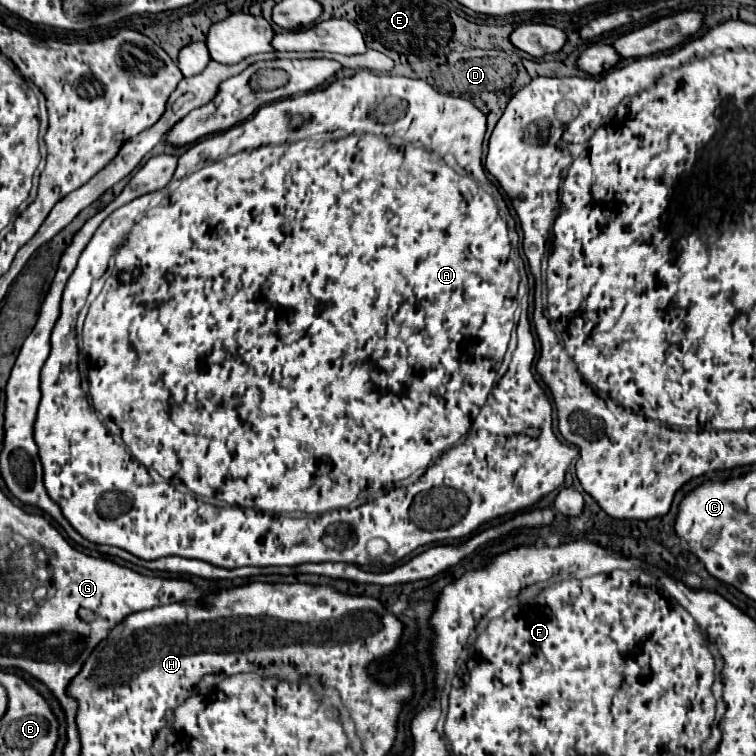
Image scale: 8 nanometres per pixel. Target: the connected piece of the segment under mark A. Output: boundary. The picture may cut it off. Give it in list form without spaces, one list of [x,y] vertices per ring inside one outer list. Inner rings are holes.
[[[360,70],[360,72],[356,72],[356,74],[354,74],[354,76],[352,76],[352,78],[342,78],[342,80],[336,80],[336,82],[332,82],[332,84],[330,84],[330,86],[328,86],[328,88],[324,88],[324,90],[316,90],[316,92],[308,92],[308,94],[300,94],[300,96],[290,96],[290,98],[284,98],[284,100],[276,100],[276,102],[272,102],[272,104],[264,104],[264,106],[262,106],[262,108],[260,108],[260,110],[258,110],[258,112],[254,112],[254,114],[252,114],[252,116],[250,116],[250,118],[248,118],[248,120],[244,120],[244,122],[242,122],[242,124],[236,124],[236,126],[232,126],[232,128],[230,128],[230,130],[226,130],[226,132],[220,132],[220,134],[214,134],[214,136],[210,136],[210,138],[206,138],[206,139],[202,139],[202,140],[200,140],[200,141],[198,141],[198,142],[197,142],[197,143],[195,143],[195,145],[194,145],[194,146],[193,146],[193,145],[192,145],[192,146],[191,146],[191,147],[190,147],[190,148],[189,148],[189,149],[188,149],[188,150],[187,150],[187,151],[186,151],[186,152],[185,152],[185,153],[184,153],[184,154],[182,154],[182,155],[181,155],[181,156],[180,156],[180,157],[179,157],[179,160],[178,160],[178,164],[177,164],[177,168],[176,168],[176,170],[175,170],[175,173],[174,173],[174,176],[173,176],[173,177],[172,177],[172,180],[171,180],[171,181],[170,181],[170,182],[169,182],[169,183],[168,183],[168,186],[166,186],[166,187],[164,187],[164,190],[157,190],[157,191],[154,191],[154,192],[151,192],[151,193],[150,193],[150,194],[145,194],[145,195],[144,195],[144,196],[140,196],[140,198],[136,198],[136,200],[132,200],[132,202],[130,202],[130,204],[126,204],[126,206],[122,206],[122,208],[118,208],[118,210],[114,210],[114,212],[112,212],[112,214],[110,214],[110,216],[108,216],[108,218],[106,218],[106,220],[104,220],[104,222],[102,222],[102,224],[100,224],[100,228],[98,228],[98,230],[96,230],[96,234],[94,234],[94,236],[92,236],[92,240],[90,240],[90,242],[88,242],[88,246],[86,246],[86,248],[84,248],[84,252],[82,252],[82,256],[80,256],[80,260],[78,260],[78,266],[76,266],[76,270],[74,270],[74,274],[72,274],[72,276],[70,276],[70,280],[68,280],[68,284],[66,284],[66,290],[64,290],[64,296],[62,296],[62,314],[60,314],[60,318],[58,318],[58,322],[56,322],[56,326],[54,326],[54,332],[52,332],[52,352],[50,352],[50,356],[48,356],[48,362],[46,362],[46,364],[44,364],[44,370],[42,370],[42,376],[40,376],[40,390],[42,390],[42,402],[40,402],[40,408],[38,408],[38,418],[36,418],[36,424],[34,424],[34,438],[36,438],[36,444],[38,444],[38,448],[40,448],[40,460],[42,460],[42,466],[44,466],[44,486],[46,486],[46,490],[48,490],[48,494],[52,494],[52,500],[54,500],[54,502],[56,502],[56,504],[58,504],[58,506],[60,506],[60,508],[62,508],[62,510],[64,510],[64,514],[66,514],[66,518],[68,518],[68,522],[72,522],[72,526],[76,526],[76,530],[80,530],[80,534],[82,534],[82,536],[84,536],[84,538],[86,538],[86,540],[90,540],[90,542],[94,542],[94,544],[108,544],[108,546],[118,546],[118,548],[124,548],[124,550],[128,550],[128,552],[132,552],[132,554],[134,554],[134,556],[138,556],[138,558],[142,558],[142,560],[158,560],[158,558],[164,558],[164,556],[182,556],[182,558],[198,558],[198,560],[204,560],[204,562],[210,562],[210,564],[214,564],[214,566],[220,566],[220,568],[240,568],[240,566],[300,566],[300,564],[308,564],[308,562],[328,562],[328,560],[332,560],[332,562],[352,562],[352,564],[358,564],[358,566],[366,566],[366,564],[374,564],[374,562],[376,562],[376,560],[370,560],[370,558],[368,558],[368,554],[366,554],[366,542],[368,542],[368,540],[372,540],[372,538],[382,538],[382,540],[386,540],[386,542],[388,542],[388,550],[386,550],[386,552],[384,552],[384,554],[382,554],[382,556],[380,556],[380,558],[378,558],[378,560],[380,560],[380,562],[382,562],[382,564],[386,564],[386,566],[392,566],[392,564],[396,564],[396,562],[400,562],[400,560],[402,560],[402,558],[404,558],[404,556],[408,556],[408,554],[410,554],[410,552],[412,552],[412,550],[416,550],[416,548],[420,548],[420,546],[426,546],[426,544],[432,544],[432,542],[442,542],[442,540],[448,540],[448,538],[462,538],[462,536],[468,536],[468,534],[470,534],[470,532],[474,532],[474,530],[476,530],[476,528],[478,528],[478,526],[480,526],[480,524],[484,524],[484,522],[488,522],[488,520],[494,520],[494,518],[498,518],[498,516],[504,516],[504,514],[510,514],[510,512],[520,512],[520,510],[524,510],[524,508],[530,508],[530,506],[532,506],[532,504],[534,504],[534,502],[538,502],[538,500],[540,500],[540,498],[542,498],[542,496],[546,496],[546,494],[548,494],[548,492],[552,492],[552,490],[556,490],[556,488],[560,488],[560,486],[562,486],[562,482],[564,482],[564,474],[566,474],[566,468],[568,468],[568,464],[570,464],[570,462],[572,462],[572,460],[574,460],[574,458],[576,458],[576,456],[578,456],[578,450],[576,450],[576,447],[575,447],[575,446],[573,446],[573,445],[569,445],[569,444],[566,444],[566,443],[564,443],[564,442],[562,442],[562,441],[560,441],[560,440],[559,440],[559,439],[558,439],[558,438],[556,438],[556,435],[555,435],[555,434],[554,434],[554,432],[552,432],[552,431],[553,431],[553,428],[552,428],[552,404],[550,404],[550,400],[548,400],[548,396],[546,396],[546,390],[544,390],[544,388],[542,388],[542,386],[540,386],[540,384],[538,384],[538,380],[534,380],[534,372],[532,372],[532,362],[534,362],[534,356],[536,356],[536,346],[534,346],[534,336],[532,336],[532,330],[530,330],[530,322],[528,322],[528,318],[526,318],[526,312],[522,312],[522,316],[520,316],[520,320],[518,320],[518,326],[516,326],[516,332],[518,332],[518,346],[516,346],[516,350],[514,350],[514,354],[512,354],[512,362],[510,362],[510,368],[508,368],[508,372],[506,372],[506,374],[504,374],[504,376],[502,376],[502,378],[500,378],[500,382],[498,382],[498,386],[496,386],[496,388],[494,388],[494,384],[496,384],[496,378],[498,378],[498,370],[500,370],[500,364],[502,364],[502,360],[504,360],[504,354],[506,354],[506,350],[508,350],[508,342],[510,342],[510,334],[512,334],[512,328],[514,328],[514,312],[516,312],[516,308],[518,308],[518,302],[516,302],[516,294],[518,294],[518,297],[523,297],[523,296],[525,296],[525,295],[527,295],[527,294],[528,294],[528,282],[527,282],[527,280],[528,280],[528,275],[527,275],[527,270],[526,270],[526,268],[525,268],[525,266],[520,266],[520,264],[519,264],[519,263],[523,263],[523,264],[524,264],[524,262],[523,262],[523,260],[522,260],[522,258],[521,258],[521,257],[520,257],[520,255],[519,255],[519,252],[518,252],[518,242],[519,242],[519,236],[518,236],[518,233],[517,233],[517,231],[516,231],[516,228],[515,228],[515,226],[516,226],[516,224],[515,224],[515,221],[514,221],[514,219],[513,219],[513,217],[512,217],[512,216],[511,216],[511,214],[510,214],[510,211],[509,211],[509,207],[508,207],[508,205],[507,205],[507,204],[506,204],[506,202],[505,202],[505,199],[504,199],[504,197],[503,197],[503,195],[502,195],[502,194],[501,194],[501,193],[500,193],[500,191],[499,191],[499,189],[498,189],[498,187],[497,187],[497,186],[496,186],[496,185],[494,185],[494,184],[492,184],[492,182],[490,182],[490,180],[488,180],[488,176],[486,176],[486,172],[484,172],[484,168],[482,168],[482,161],[481,161],[481,156],[482,156],[482,140],[484,140],[484,132],[486,132],[486,116],[484,116],[484,114],[482,114],[482,112],[480,112],[480,110],[478,110],[478,108],[476,108],[476,106],[474,106],[474,104],[472,104],[472,102],[468,102],[468,100],[464,100],[464,98],[454,98],[454,96],[450,96],[450,94],[442,94],[442,92],[438,92],[438,90],[436,90],[436,88],[432,88],[432,86],[430,86],[430,84],[428,84],[428,82],[424,82],[424,80],[412,80],[412,78],[404,78],[404,76],[388,76],[388,74],[382,74],[382,76],[380,76],[380,74],[374,74],[374,72],[368,72],[368,70]],[[108,266],[116,266],[116,268],[114,268],[114,272],[112,272],[112,274],[110,274],[110,276],[108,276],[108,278],[106,278],[106,282],[104,282],[104,288],[102,288],[102,292],[100,292],[100,294],[98,294],[98,298],[96,298],[96,300],[94,300],[94,302],[92,302],[92,304],[90,304],[90,310],[88,310],[88,316],[86,316],[86,322],[84,322],[84,336],[82,336],[82,340],[84,340],[84,346],[82,346],[82,350],[84,350],[84,352],[86,352],[86,358],[88,358],[88,384],[90,384],[90,390],[88,390],[88,392],[90,392],[90,398],[92,398],[92,404],[108,404],[108,406],[96,406],[96,410],[94,410],[94,406],[92,406],[92,404],[90,404],[90,402],[88,402],[88,396],[86,396],[86,392],[84,392],[84,390],[82,390],[82,388],[80,388],[80,373],[79,373],[79,369],[78,369],[78,360],[79,360],[79,354],[80,354],[80,352],[79,352],[79,348],[78,348],[78,344],[76,344],[76,332],[74,332],[74,326],[76,326],[76,318],[78,318],[78,314],[80,314],[80,310],[82,310],[82,306],[84,306],[84,304],[86,304],[86,296],[88,296],[88,292],[90,292],[90,288],[92,288],[92,282],[94,282],[94,278],[98,278],[98,276],[102,276],[102,274],[104,274],[104,272],[106,272],[106,270],[108,270]],[[466,432],[468,432],[468,434],[467,434],[467,437],[466,437],[466,438],[467,438],[467,439],[466,439],[466,440],[465,440],[465,441],[464,441],[464,444],[460,444],[460,446],[458,446],[458,448],[452,448],[452,446],[454,446],[454,444],[456,444],[456,442],[458,442],[458,440],[460,440],[460,438],[462,438],[462,436],[464,436],[464,434],[466,434]],[[148,468],[156,468],[156,472],[158,472],[158,474],[160,474],[160,476],[162,476],[162,478],[166,478],[166,480],[168,480],[168,482],[166,482],[166,484],[160,484],[160,483],[156,483],[156,482],[154,482],[154,480],[152,480],[152,476],[150,476],[150,474],[148,474]],[[460,492],[462,492],[462,494],[464,494],[464,496],[466,496],[466,498],[468,498],[468,500],[460,500]],[[338,534],[350,534],[350,536],[348,536],[348,540],[352,540],[352,534],[354,534],[354,538],[356,538],[356,542],[354,542],[354,546],[350,546],[350,544],[348,544],[348,542],[346,542],[346,544],[344,544],[344,542],[342,542],[342,540],[340,540],[340,538],[338,538]]]

